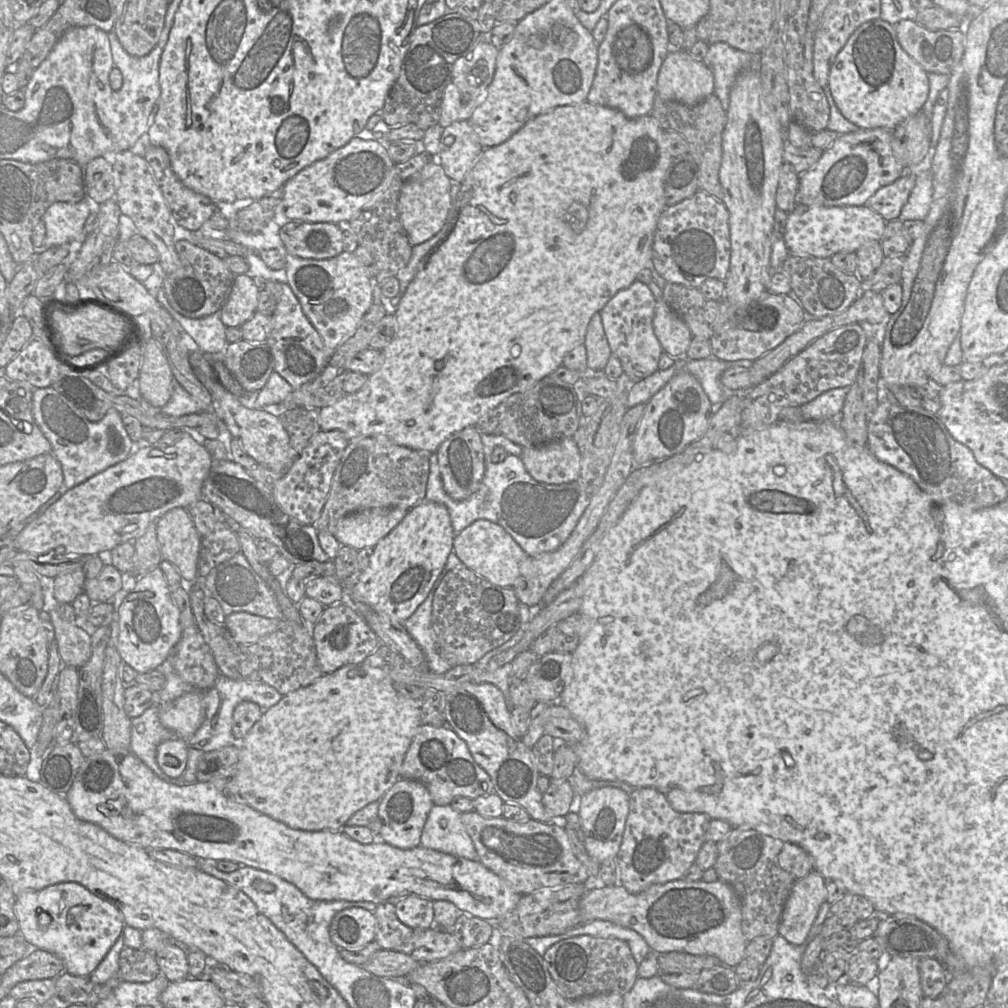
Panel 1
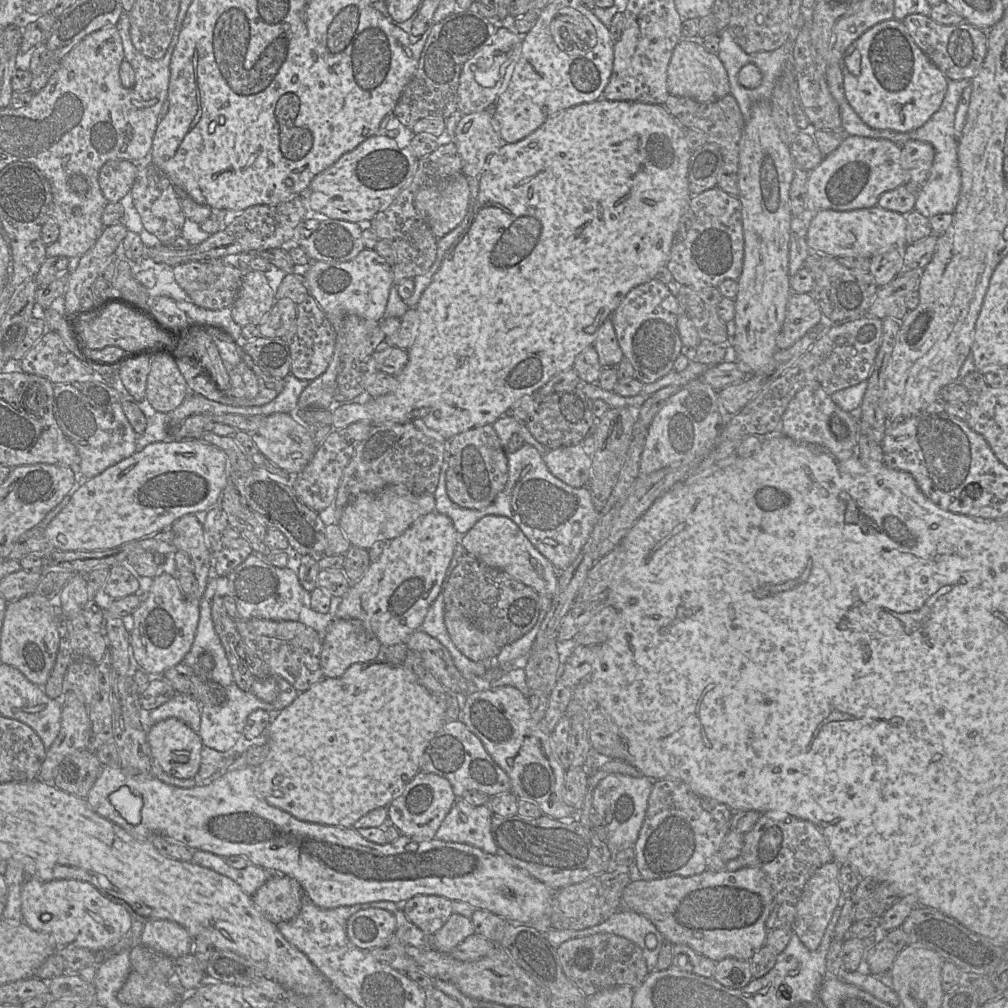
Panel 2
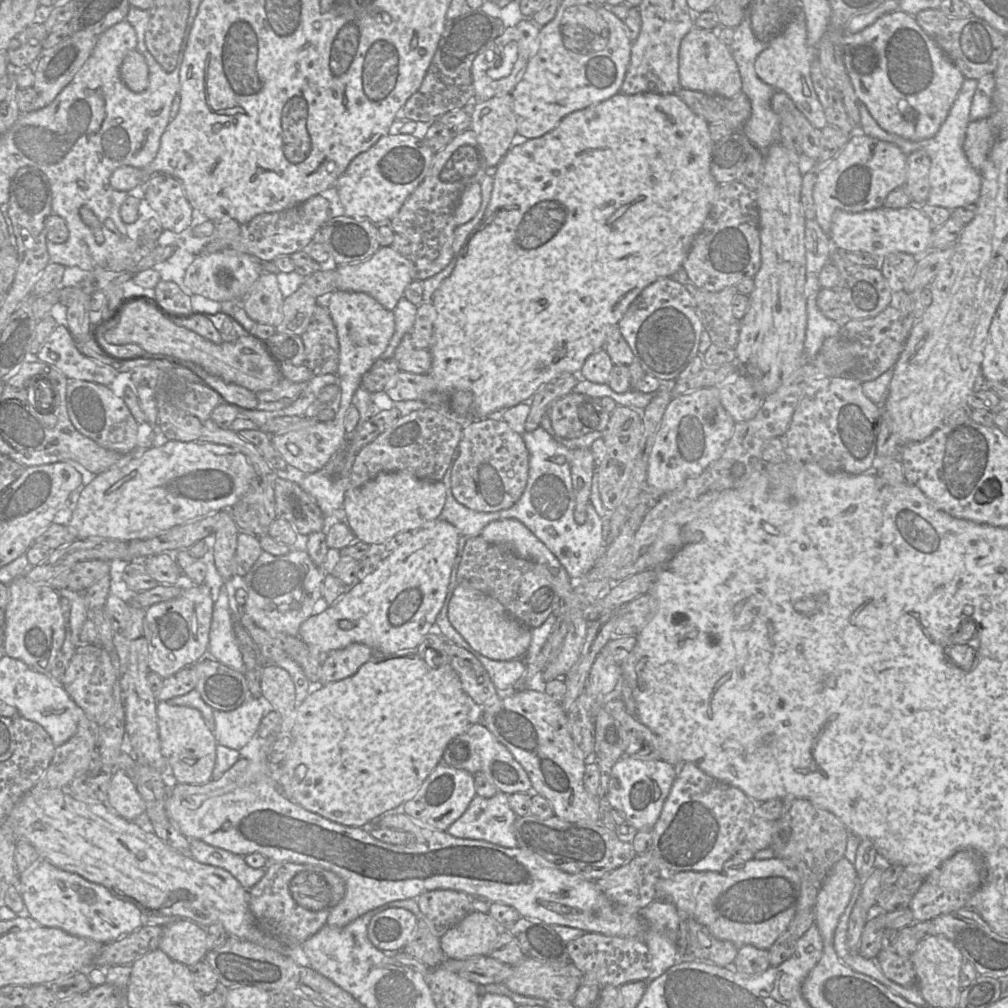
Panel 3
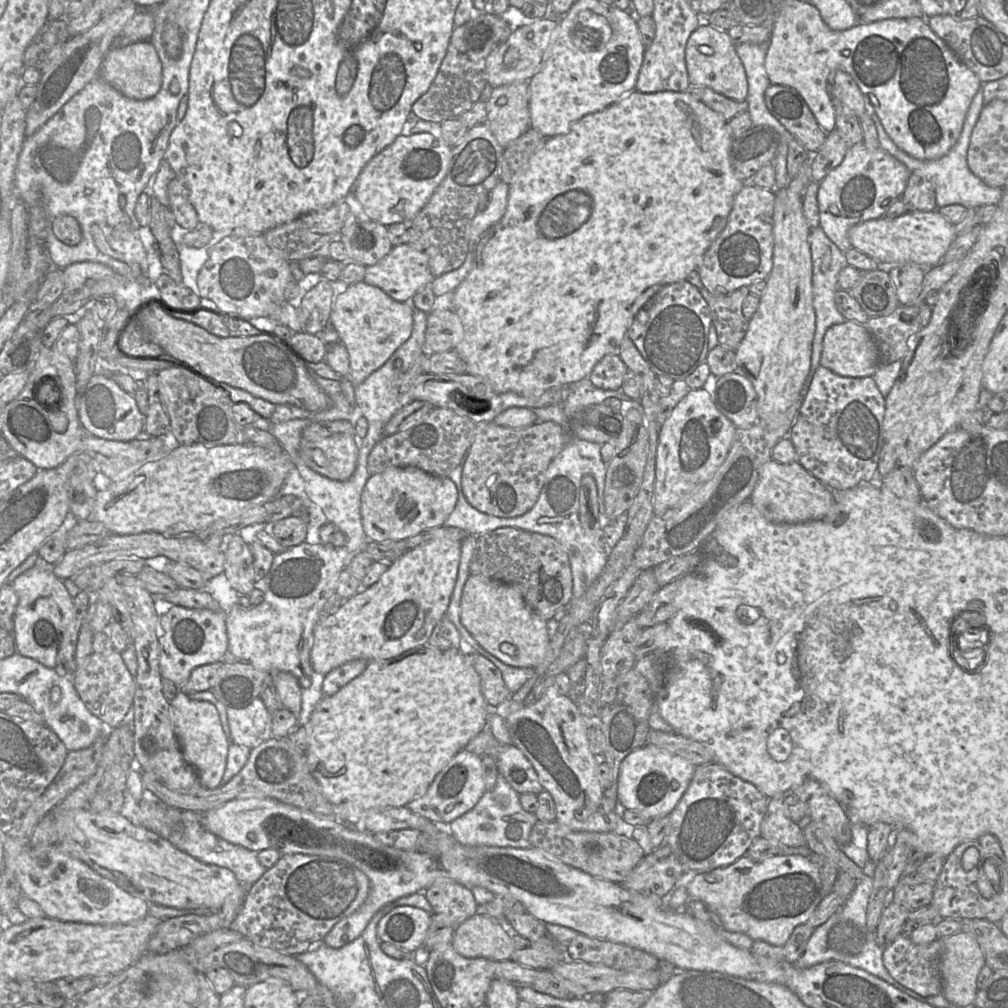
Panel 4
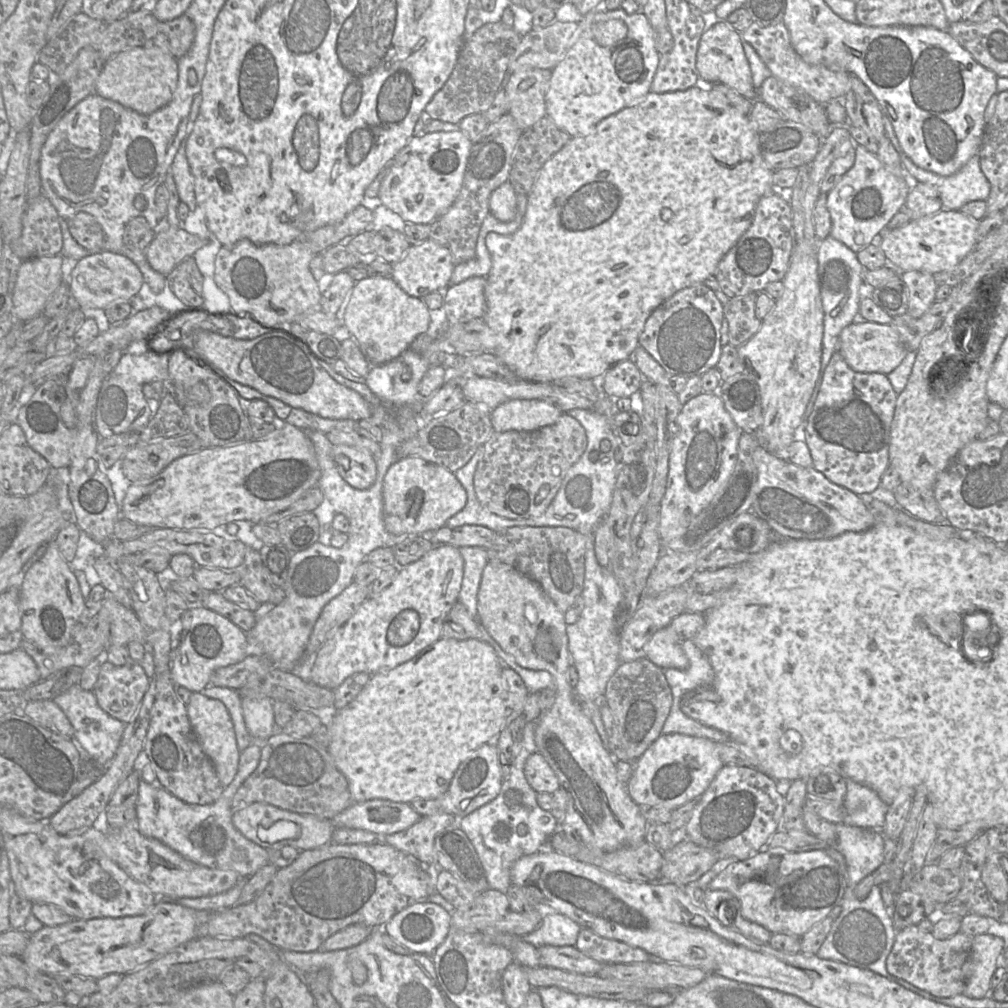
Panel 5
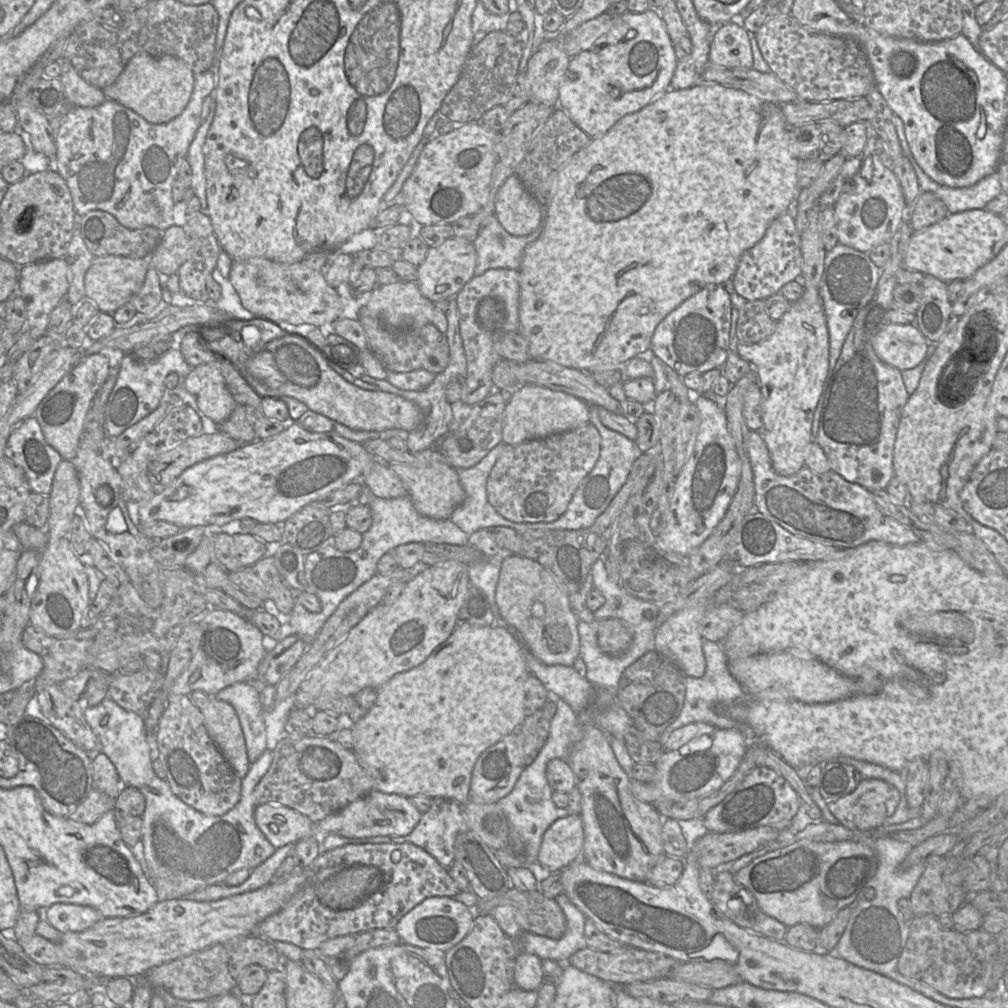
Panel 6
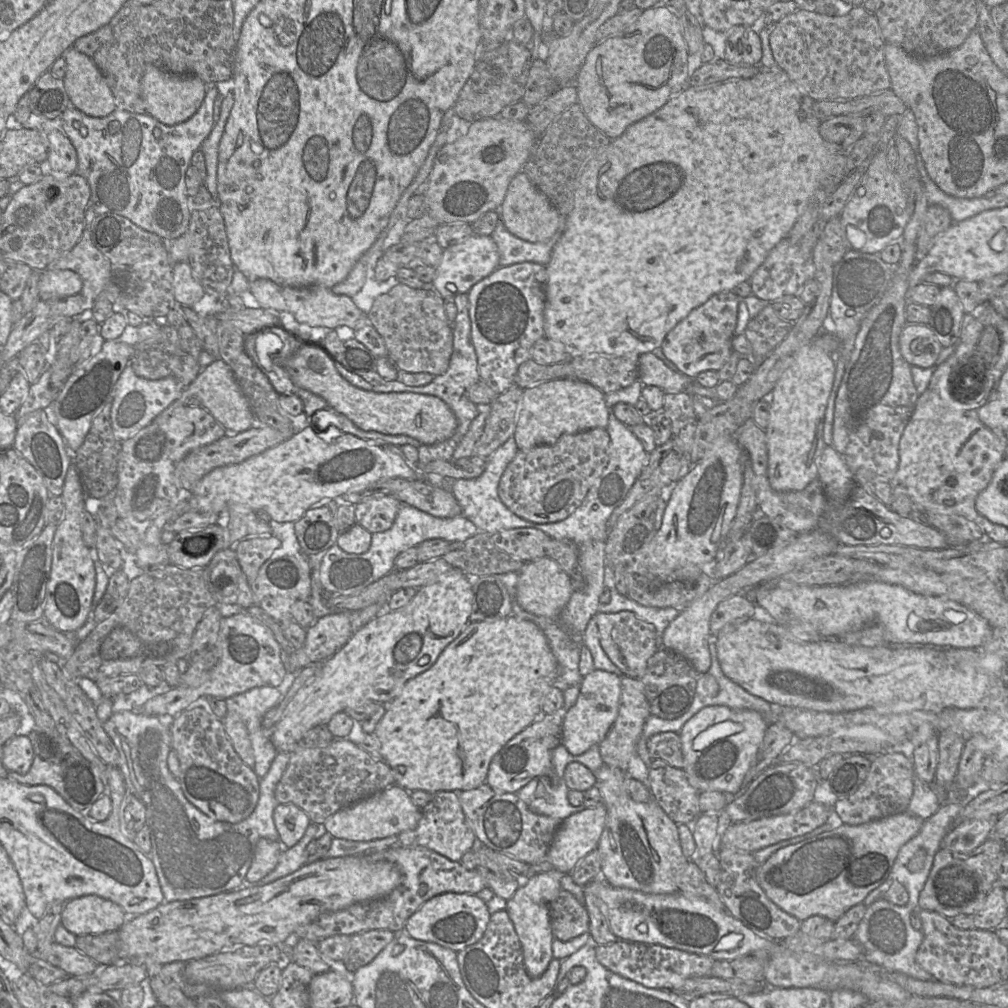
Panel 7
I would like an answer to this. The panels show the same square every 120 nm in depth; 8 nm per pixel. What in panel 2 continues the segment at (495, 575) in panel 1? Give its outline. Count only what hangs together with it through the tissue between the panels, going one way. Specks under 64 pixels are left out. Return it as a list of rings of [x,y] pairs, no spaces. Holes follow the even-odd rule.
[[[495,515],[485,516],[460,537],[459,543],[466,553],[530,586],[539,596],[547,596],[552,600],[558,586],[558,571],[511,519]]]

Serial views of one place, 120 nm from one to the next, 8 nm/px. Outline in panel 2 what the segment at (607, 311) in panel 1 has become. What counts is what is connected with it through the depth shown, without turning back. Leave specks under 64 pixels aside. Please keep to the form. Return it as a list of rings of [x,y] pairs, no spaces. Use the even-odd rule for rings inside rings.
[[[653,279],[631,289],[621,300],[618,306],[609,315],[619,346],[624,357],[635,370],[635,377],[643,384],[653,383],[673,371],[676,359],[685,350],[677,328],[677,320],[682,315],[682,309],[665,283]]]

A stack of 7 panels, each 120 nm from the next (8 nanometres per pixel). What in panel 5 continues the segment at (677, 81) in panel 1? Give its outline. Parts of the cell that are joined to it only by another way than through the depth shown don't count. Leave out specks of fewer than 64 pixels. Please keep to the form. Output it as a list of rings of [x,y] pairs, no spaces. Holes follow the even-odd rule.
[[[726,21],[716,23],[710,29],[704,30],[698,44],[696,69],[703,81],[726,85],[750,101],[757,100],[757,90],[753,86],[750,66],[739,32]]]

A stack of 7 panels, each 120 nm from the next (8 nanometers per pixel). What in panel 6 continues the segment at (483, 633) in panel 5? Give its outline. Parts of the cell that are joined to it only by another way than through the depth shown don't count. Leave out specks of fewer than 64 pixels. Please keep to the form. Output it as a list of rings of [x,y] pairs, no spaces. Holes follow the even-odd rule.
[[[470,587],[458,613],[456,627],[461,625],[507,627],[497,604],[491,605],[485,593],[477,587]]]

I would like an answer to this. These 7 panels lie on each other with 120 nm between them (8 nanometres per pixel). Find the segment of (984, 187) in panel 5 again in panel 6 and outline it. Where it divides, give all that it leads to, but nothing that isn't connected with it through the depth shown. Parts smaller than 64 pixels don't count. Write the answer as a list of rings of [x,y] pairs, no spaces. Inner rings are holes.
[[[894,114],[890,117],[890,120],[896,129],[903,153],[916,173],[920,191],[932,192],[939,197],[944,202],[948,214],[972,209],[983,209],[989,201],[1002,193],[1002,188],[996,173],[982,178],[974,185],[962,188],[948,187],[935,182],[924,173],[913,157],[901,118]]]

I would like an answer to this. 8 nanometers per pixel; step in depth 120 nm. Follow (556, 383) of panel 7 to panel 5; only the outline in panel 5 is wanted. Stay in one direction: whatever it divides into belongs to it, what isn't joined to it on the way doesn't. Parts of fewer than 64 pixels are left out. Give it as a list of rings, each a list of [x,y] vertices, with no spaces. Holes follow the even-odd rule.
[[[515,399],[495,408],[491,422],[496,432],[527,432],[554,424],[562,414],[557,406],[547,401]]]

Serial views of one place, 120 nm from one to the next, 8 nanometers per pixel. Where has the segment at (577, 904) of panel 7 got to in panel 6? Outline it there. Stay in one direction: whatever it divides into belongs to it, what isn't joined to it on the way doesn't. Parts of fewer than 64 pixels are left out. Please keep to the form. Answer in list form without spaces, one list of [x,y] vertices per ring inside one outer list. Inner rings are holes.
[[[510,888],[499,896],[480,899],[473,909],[476,915],[491,914],[501,905],[516,909],[516,921],[522,932],[559,939],[566,930],[566,916],[559,904],[555,899],[545,897],[538,889],[526,892]]]

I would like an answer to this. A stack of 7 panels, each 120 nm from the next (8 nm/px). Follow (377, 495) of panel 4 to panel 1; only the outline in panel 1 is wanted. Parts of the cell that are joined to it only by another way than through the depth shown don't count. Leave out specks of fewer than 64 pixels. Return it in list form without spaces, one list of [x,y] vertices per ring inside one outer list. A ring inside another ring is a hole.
[[[389,507],[348,514],[338,521],[334,536],[341,545],[357,550],[374,547],[405,517],[407,511]]]

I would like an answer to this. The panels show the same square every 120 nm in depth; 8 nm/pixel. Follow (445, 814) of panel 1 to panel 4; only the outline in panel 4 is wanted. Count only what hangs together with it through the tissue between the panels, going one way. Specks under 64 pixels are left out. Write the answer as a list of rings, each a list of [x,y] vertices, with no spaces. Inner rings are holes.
[[[501,775],[498,776],[496,785],[489,791],[486,791],[482,797],[479,799],[477,804],[468,812],[463,814],[462,816],[458,817],[454,821],[452,821],[448,826],[441,826],[441,827],[447,827],[447,831],[462,845],[465,846],[495,846],[495,847],[514,847],[514,848],[529,848],[531,847],[530,841],[529,841],[529,836],[530,832],[533,828],[533,826],[539,821],[535,813],[528,812],[524,810],[520,804],[519,800],[520,794],[515,791],[510,784],[505,780],[505,778]]]

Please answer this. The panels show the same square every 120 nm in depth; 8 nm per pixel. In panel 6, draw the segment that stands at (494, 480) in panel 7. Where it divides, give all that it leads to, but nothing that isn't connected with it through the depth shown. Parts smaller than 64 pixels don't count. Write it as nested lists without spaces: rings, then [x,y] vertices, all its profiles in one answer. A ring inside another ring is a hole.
[[[499,443],[496,445],[485,457],[483,457],[476,465],[458,469],[457,474],[465,491],[465,500],[458,506],[450,516],[450,520],[457,525],[462,531],[470,535],[471,533],[486,527],[491,526],[504,526],[516,530],[521,535],[528,531],[525,526],[531,526],[528,523],[513,522],[501,516],[496,509],[489,503],[487,497],[486,484],[488,476],[495,465],[496,461],[500,457],[505,443]]]

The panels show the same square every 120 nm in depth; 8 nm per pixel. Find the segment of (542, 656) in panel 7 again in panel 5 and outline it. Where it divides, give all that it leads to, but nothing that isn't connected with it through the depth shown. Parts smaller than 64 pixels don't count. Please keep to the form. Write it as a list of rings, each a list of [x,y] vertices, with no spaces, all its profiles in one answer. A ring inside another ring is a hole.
[[[439,639],[418,652],[412,659],[395,668],[371,675],[370,680],[346,707],[336,711],[327,727],[331,734],[331,743],[327,747],[338,770],[346,777],[348,788],[354,803],[381,799],[393,802],[411,803],[415,799],[436,799],[449,788],[450,782],[460,763],[478,747],[486,744],[494,735],[500,734],[512,709],[505,704],[506,691],[503,688],[501,669],[505,663],[494,648],[478,639]]]

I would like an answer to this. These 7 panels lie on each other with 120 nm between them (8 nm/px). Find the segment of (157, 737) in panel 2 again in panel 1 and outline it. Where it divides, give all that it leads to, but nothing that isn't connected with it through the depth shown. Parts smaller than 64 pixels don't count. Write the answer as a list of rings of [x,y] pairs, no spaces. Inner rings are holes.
[[[179,737],[162,741],[156,749],[156,761],[171,778],[179,778],[187,767],[188,741]]]

